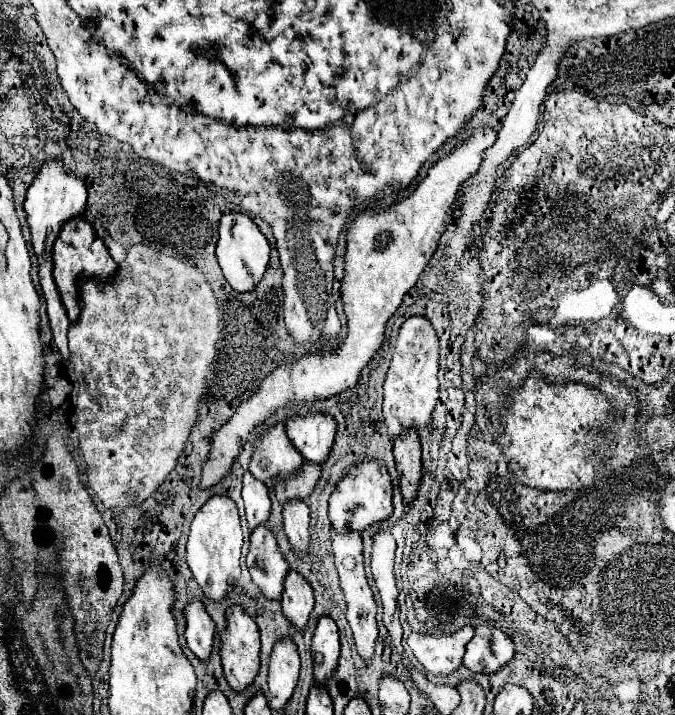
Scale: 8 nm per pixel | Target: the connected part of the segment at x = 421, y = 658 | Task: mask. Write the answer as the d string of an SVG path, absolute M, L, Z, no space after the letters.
M464 626L454 634L428 636L412 632L408 646L416 660L434 676L448 676L460 668L466 644L472 640L474 628Z

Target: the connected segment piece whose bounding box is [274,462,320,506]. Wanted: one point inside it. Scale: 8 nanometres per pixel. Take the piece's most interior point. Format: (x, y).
(299, 487)

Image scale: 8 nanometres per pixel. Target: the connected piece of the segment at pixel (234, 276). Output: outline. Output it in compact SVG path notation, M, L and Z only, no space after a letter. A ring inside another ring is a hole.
M228 212L220 220L218 228L218 244L216 244L216 256L222 268L224 278L236 292L252 292L256 284L264 278L264 272L268 268L270 260L270 246L266 236L258 230L258 226L240 212Z

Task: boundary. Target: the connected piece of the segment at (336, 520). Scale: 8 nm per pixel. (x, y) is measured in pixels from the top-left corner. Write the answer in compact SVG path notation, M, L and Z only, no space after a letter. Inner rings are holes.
M362 462L348 476L344 476L330 496L330 522L336 532L356 530L364 532L392 516L392 480L382 462Z

